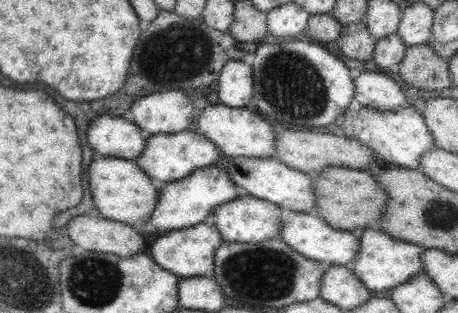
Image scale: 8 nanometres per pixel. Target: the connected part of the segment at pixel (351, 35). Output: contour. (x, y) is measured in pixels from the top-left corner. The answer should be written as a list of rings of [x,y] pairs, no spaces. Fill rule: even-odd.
[[[363,21],[341,26],[340,34],[336,38],[336,47],[350,59],[358,61],[372,61],[373,49],[376,45]]]

